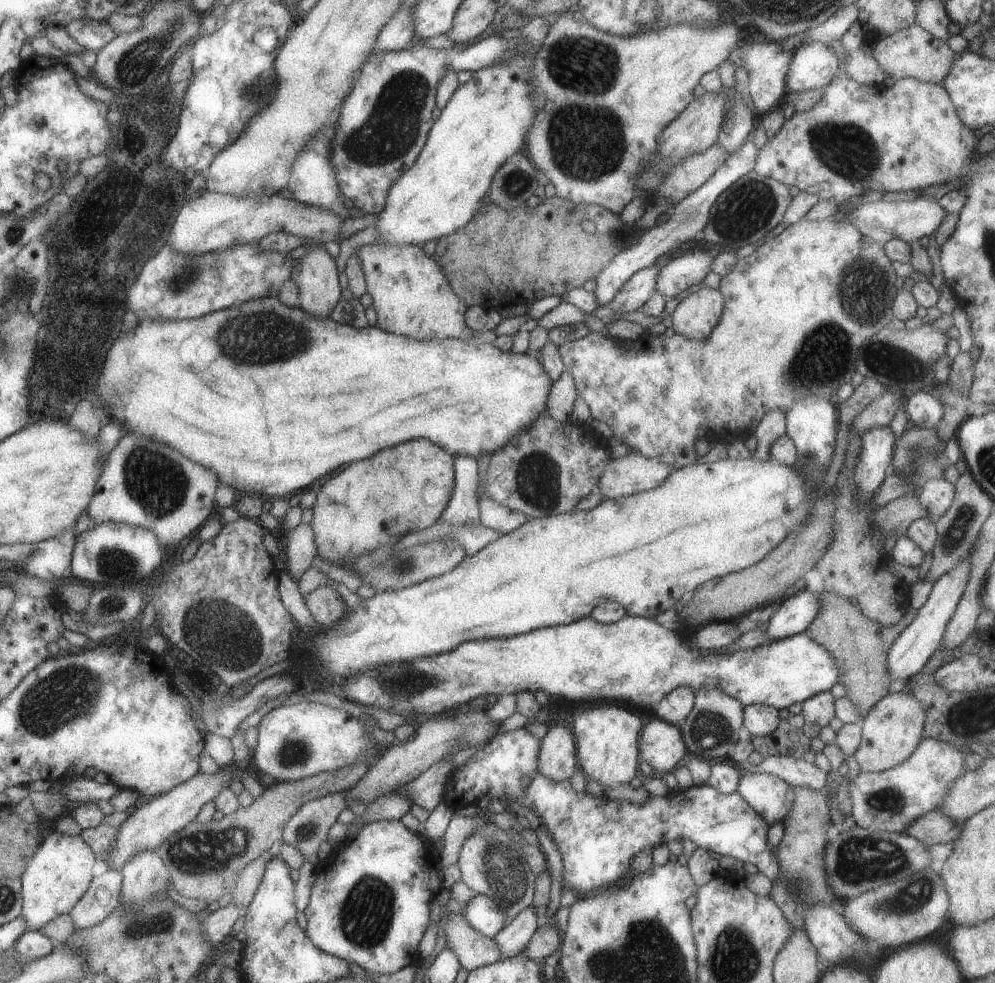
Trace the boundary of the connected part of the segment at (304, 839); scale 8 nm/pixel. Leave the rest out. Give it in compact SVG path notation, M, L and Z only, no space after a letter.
M344 792L307 801L285 823L280 842L296 848L309 864L321 866L317 847L326 840L328 828L345 808Z

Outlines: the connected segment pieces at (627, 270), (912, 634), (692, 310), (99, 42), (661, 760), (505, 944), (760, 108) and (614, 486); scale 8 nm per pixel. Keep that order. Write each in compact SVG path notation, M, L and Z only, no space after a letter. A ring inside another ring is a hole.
M747 136L747 140L735 151L735 153L728 155L724 164L697 190L694 190L690 195L671 206L666 218L661 223L646 229L638 238L637 244L621 251L599 271L599 274L594 278L596 287L593 292L598 306L609 306L609 302L611 302L612 297L620 289L623 282L639 269L644 269L650 264L659 262L661 254L669 254L671 250L681 248L683 244L689 244L689 242L693 242L701 235L701 230L708 221L711 203L717 198L717 195L734 180L754 168L758 150L753 144L752 137Z
M970 552L959 561L957 566L954 566L949 572L942 574L939 578L937 578L930 593L928 594L927 600L925 600L925 602L919 607L913 622L908 624L895 637L895 640L893 641L891 648L889 648L886 656L886 665L891 680L895 680L897 678L908 679L912 674L919 672L927 660L929 660L931 653L935 649L940 648L940 642L942 641L942 636L945 632L947 623L955 612L957 603L959 602L960 596L962 595L963 589L965 588L965 583L967 582L968 570L970 567L970 562L968 561L969 555Z
M699 288L676 305L670 318L675 333L703 342L717 324L723 310L719 289Z
M73 20L65 25L66 31L86 49L93 52L100 51L107 46L119 33L107 21Z
M651 718L640 732L639 761L651 765L654 776L669 773L688 751L677 724Z
M530 906L518 912L498 933L492 936L502 958L515 957L522 952L537 927L537 919Z
M739 40L729 51L726 60L735 68L742 66L748 76L748 92L753 104L753 110L761 114L766 113L774 107L780 106L781 100L787 91L786 74L789 70L789 63L796 47L792 50L785 50L783 42L753 42Z
M629 453L609 460L596 488L605 499L632 495L658 487L671 471L671 465L658 459Z

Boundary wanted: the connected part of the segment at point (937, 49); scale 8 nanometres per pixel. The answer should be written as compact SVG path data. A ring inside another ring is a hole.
M911 25L906 29L895 31L893 34L880 37L872 50L872 56L885 74L893 80L911 77L926 83L940 84L946 77L954 56L946 41L933 38L919 25Z

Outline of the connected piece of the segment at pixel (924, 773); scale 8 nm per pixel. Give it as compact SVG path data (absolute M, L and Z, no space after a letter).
M929 737L922 738L919 741L919 744L914 748L914 751L909 755L909 758L902 760L897 766L893 768L888 768L882 770L878 773L859 773L856 776L855 780L849 781L848 789L849 789L849 798L852 802L852 817L857 825L859 825L862 829L867 829L868 831L887 831L888 833L905 833L906 828L920 816L927 814L929 811L935 811L939 809L944 803L945 795L948 794L949 789L953 786L953 783L956 779L959 779L965 772L966 766L964 763L964 750L958 749L954 747L952 744L949 744L945 741L938 741Z

